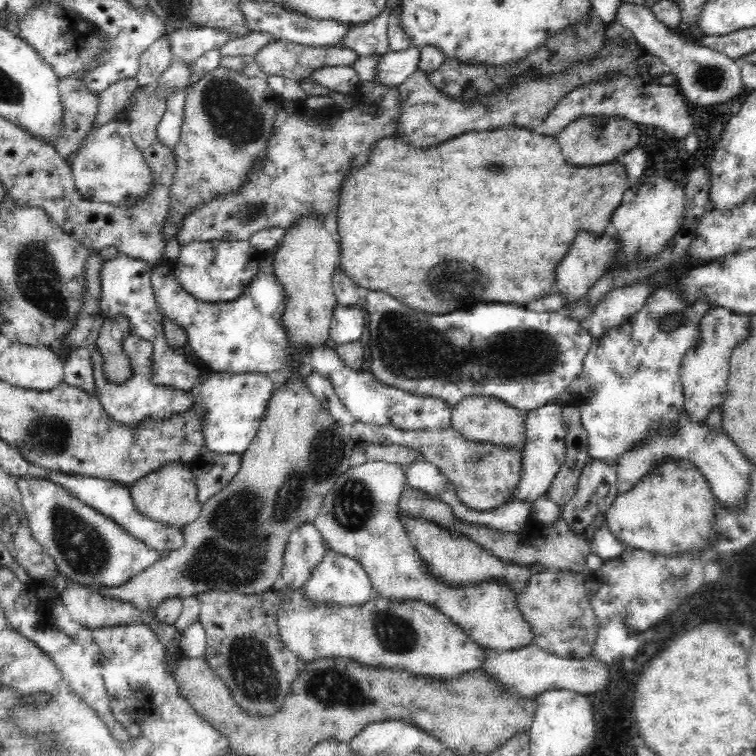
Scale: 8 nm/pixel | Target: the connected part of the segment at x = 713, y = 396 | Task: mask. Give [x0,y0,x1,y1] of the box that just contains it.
[679,307,750,421]

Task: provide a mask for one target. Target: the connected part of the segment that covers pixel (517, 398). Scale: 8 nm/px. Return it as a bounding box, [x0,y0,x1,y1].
[366,291,593,412]

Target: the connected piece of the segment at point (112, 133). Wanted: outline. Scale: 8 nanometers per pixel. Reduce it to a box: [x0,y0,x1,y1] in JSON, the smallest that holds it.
[71,121,154,206]

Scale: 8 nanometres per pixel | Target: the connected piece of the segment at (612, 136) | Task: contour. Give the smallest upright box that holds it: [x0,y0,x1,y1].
[554,116,640,166]

